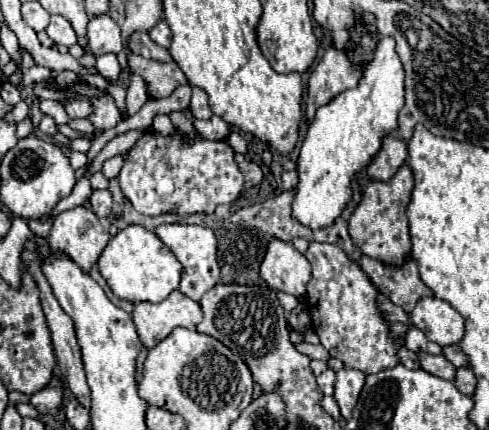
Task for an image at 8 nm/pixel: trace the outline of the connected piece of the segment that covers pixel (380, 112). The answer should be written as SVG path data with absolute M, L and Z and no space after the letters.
M382 37L374 55L364 63L362 77L354 89L342 91L326 105L318 107L308 125L296 171L298 185L292 201L292 217L312 231L334 225L352 201L352 179L366 169L382 147L382 139L398 129L398 113L404 107L404 67L396 53L396 41Z

